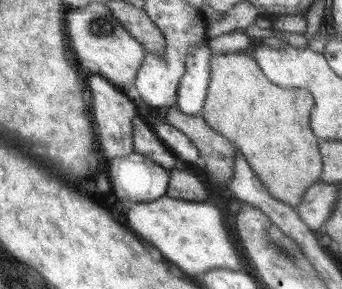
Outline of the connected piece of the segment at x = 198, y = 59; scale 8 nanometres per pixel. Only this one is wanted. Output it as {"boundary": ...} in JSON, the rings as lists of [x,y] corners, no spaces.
{"boundary":[[[208,42],[200,46],[192,46],[187,53],[187,73],[179,83],[177,107],[182,113],[200,115],[206,101],[207,87],[210,77],[210,59],[214,55]]]}

